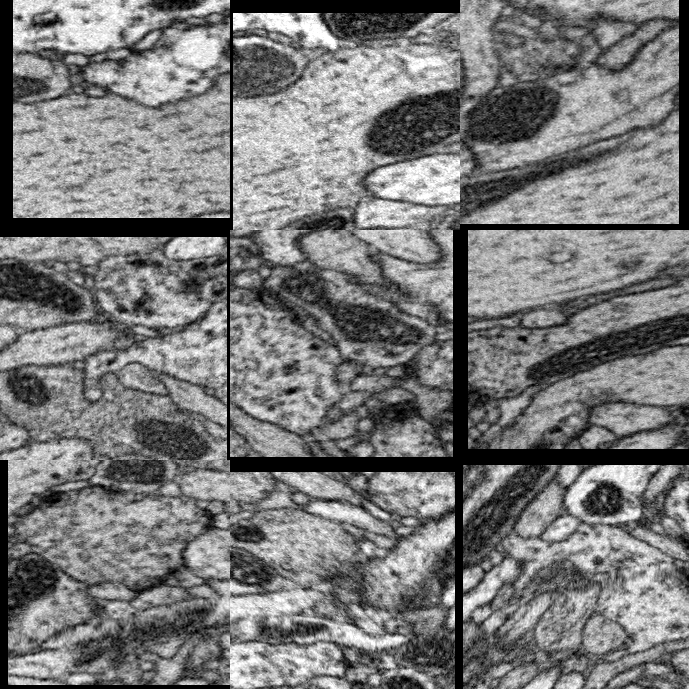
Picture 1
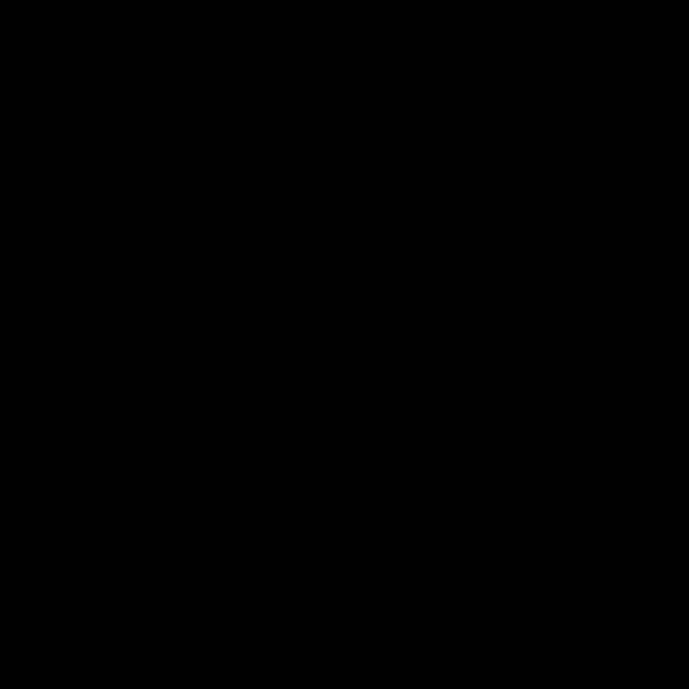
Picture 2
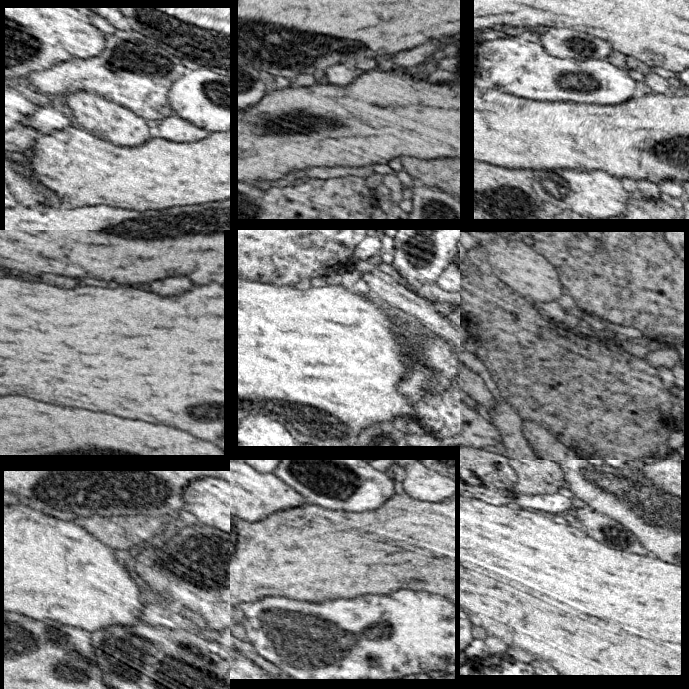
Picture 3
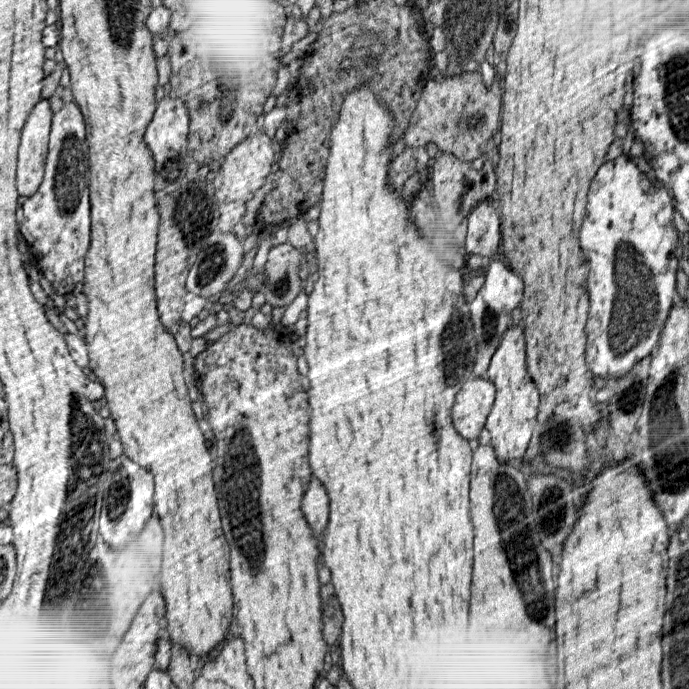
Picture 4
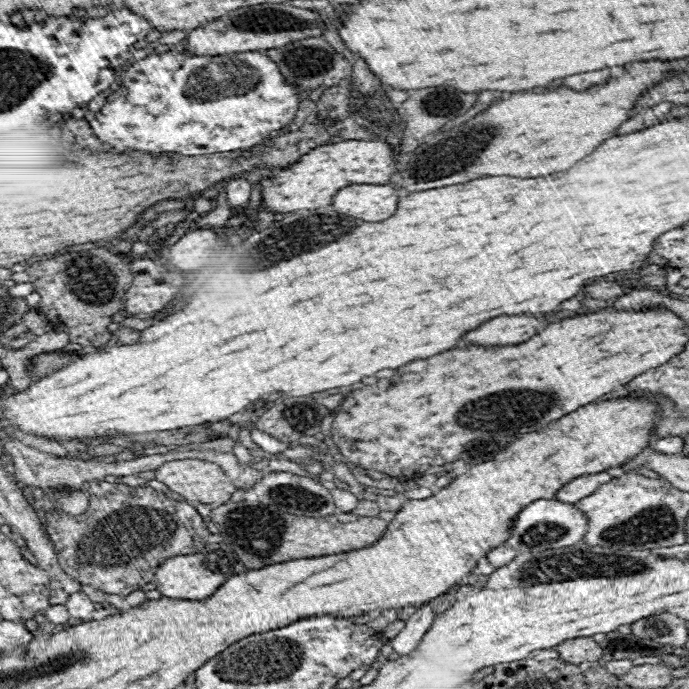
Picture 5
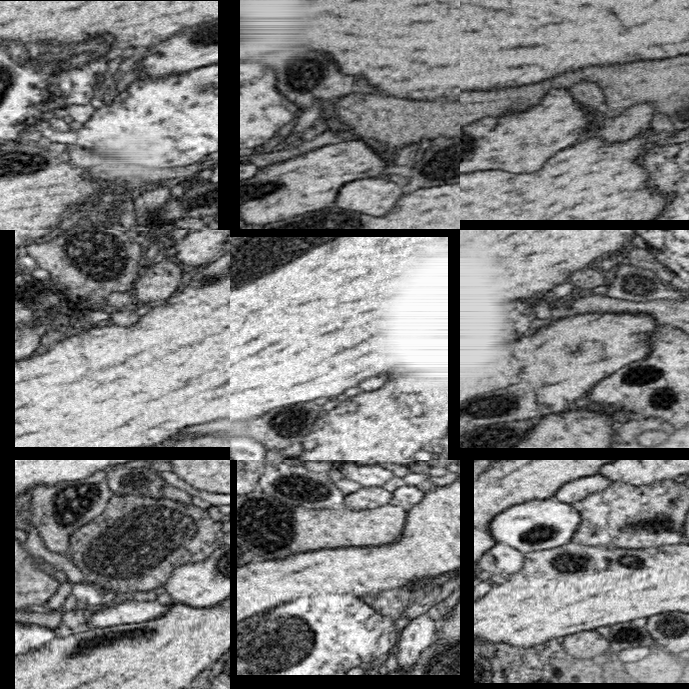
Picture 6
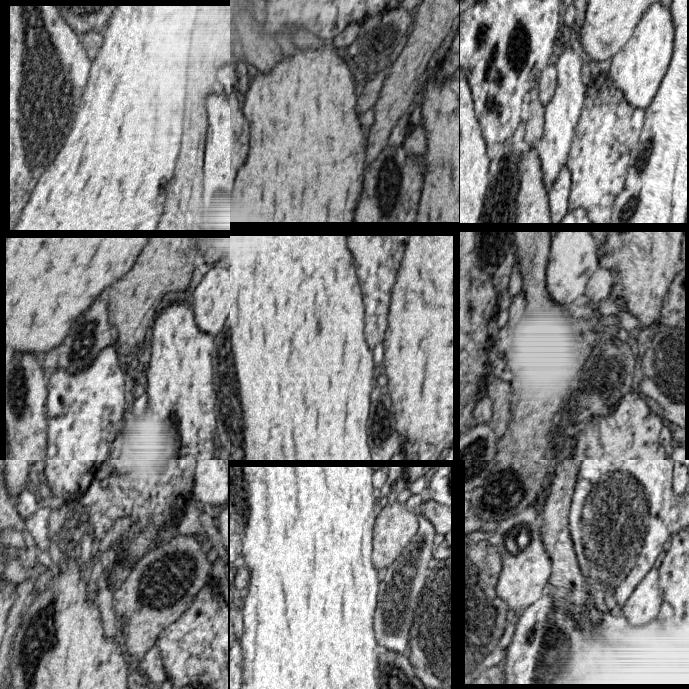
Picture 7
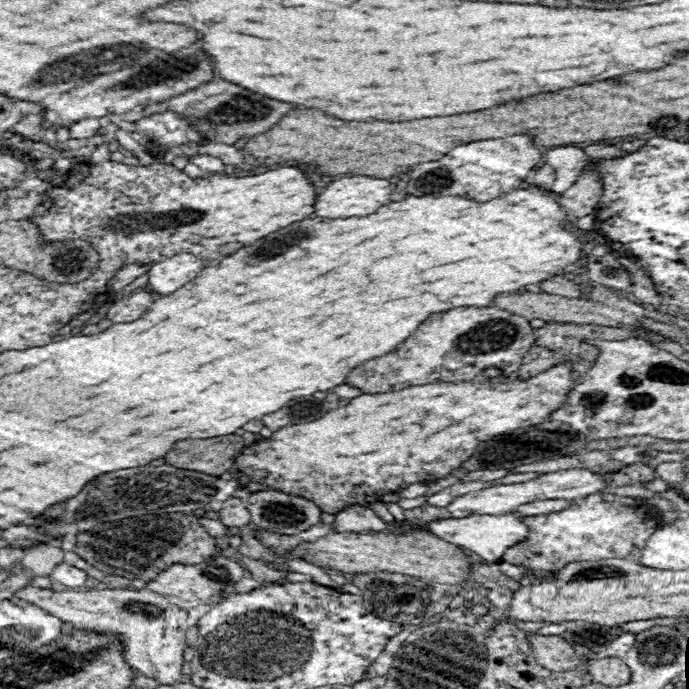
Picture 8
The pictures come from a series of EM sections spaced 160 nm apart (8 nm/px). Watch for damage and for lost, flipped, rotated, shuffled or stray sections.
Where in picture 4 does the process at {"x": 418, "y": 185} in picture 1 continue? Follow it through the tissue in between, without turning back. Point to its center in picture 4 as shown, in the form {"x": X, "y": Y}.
{"x": 515, "y": 404}

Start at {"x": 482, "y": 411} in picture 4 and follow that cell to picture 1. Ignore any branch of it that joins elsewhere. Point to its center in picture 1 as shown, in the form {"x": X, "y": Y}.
{"x": 397, "y": 234}

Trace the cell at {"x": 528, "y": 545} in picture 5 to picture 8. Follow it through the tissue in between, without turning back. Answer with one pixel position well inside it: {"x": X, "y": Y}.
{"x": 486, "y": 537}

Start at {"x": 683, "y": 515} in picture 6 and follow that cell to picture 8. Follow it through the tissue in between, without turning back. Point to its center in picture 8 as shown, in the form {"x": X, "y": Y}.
{"x": 600, "y": 527}

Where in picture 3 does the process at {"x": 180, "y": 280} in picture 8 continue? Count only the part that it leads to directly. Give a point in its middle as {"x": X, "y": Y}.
{"x": 426, "y": 484}

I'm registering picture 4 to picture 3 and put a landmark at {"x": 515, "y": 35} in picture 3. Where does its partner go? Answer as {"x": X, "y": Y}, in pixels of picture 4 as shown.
{"x": 29, "y": 238}

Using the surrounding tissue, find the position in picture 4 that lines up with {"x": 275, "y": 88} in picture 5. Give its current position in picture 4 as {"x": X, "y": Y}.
{"x": 607, "y": 345}

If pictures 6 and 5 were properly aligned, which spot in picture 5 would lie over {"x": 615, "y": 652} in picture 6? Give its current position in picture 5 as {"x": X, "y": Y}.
{"x": 601, "y": 658}

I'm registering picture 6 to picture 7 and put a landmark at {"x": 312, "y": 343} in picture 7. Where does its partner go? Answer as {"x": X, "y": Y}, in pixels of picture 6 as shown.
{"x": 340, "y": 321}

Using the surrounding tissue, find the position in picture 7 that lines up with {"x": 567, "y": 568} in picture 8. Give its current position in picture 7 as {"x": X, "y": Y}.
{"x": 626, "y": 207}

